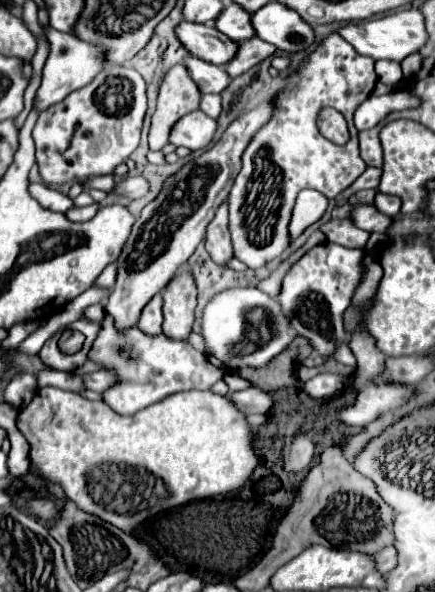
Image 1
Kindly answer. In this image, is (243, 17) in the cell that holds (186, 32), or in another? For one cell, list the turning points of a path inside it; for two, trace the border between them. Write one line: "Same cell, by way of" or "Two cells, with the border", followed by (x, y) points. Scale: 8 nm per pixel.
Two cells, with the border (213, 25), (223, 35), (226, 35), (226, 38), (229, 38), (231, 39), (231, 41), (234, 41), (236, 44), (238, 44)

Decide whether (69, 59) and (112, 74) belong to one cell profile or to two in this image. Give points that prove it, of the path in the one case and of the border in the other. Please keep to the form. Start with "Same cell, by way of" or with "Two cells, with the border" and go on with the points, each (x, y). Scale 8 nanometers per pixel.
Two cells, with the border (63, 99), (71, 91), (89, 84), (90, 80), (93, 80), (94, 76), (97, 76), (97, 73), (102, 71), (106, 64)

